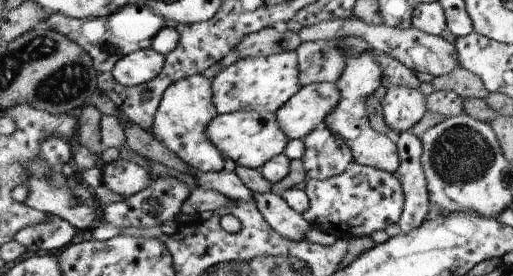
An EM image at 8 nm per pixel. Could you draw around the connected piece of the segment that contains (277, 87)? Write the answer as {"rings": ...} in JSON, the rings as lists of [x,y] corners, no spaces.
{"rings":[[[284,51],[267,57],[239,58],[211,79],[216,111],[219,112],[219,115],[237,111],[276,113],[302,88],[298,66],[296,51]]]}

